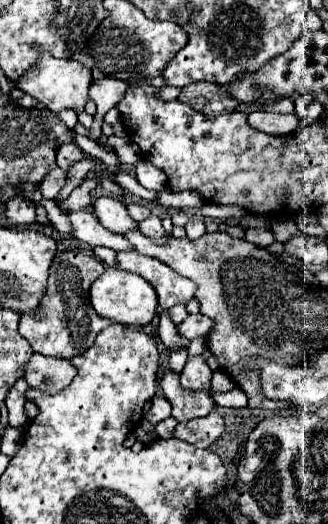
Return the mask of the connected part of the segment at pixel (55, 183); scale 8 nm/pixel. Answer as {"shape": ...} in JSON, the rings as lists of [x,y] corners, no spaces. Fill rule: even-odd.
{"shape":[[[55,166],[49,174],[45,174],[45,178],[39,184],[41,194],[45,198],[51,198],[51,200],[59,196],[59,192],[61,192],[63,186],[65,186],[65,170],[59,168],[59,166]]]}

